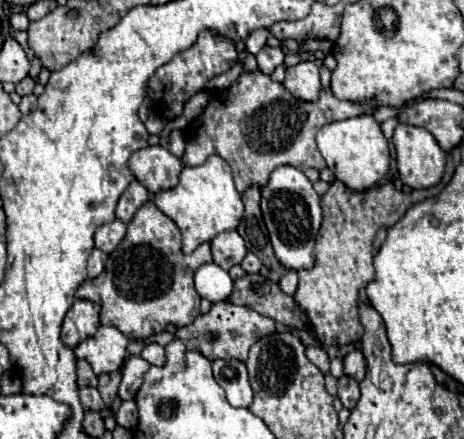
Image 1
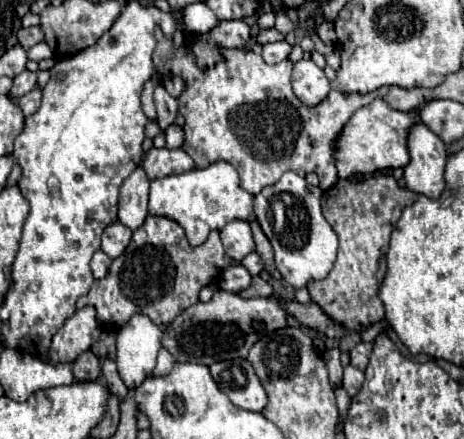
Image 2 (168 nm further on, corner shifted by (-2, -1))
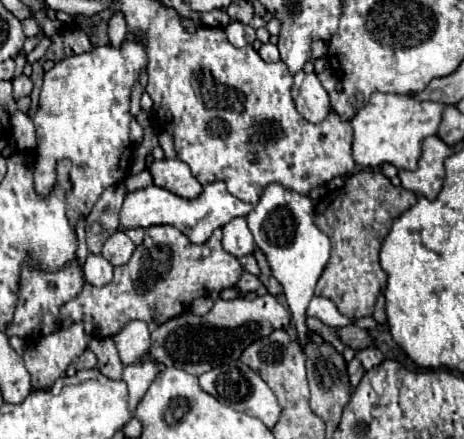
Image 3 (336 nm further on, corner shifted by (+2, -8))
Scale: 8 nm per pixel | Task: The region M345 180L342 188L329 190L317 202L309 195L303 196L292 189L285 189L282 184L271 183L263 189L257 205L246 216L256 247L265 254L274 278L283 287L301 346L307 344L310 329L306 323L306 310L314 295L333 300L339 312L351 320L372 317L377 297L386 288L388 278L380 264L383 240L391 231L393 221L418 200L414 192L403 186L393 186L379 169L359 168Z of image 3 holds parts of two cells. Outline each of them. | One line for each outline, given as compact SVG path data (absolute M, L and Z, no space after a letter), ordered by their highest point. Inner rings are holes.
M359 168L345 180L342 188L329 190L314 205L315 225L329 237L331 242L330 258L328 264L325 265L320 280L317 280L314 295L333 300L339 312L353 320L355 318L372 317L377 297L386 288L388 278L388 274L384 272L380 264L380 250L383 240L391 231L393 221L415 205L418 197L414 192L403 188L403 186L393 186L390 179L385 177L379 169Z
M271 183L263 189L257 205L246 216L256 247L265 254L274 278L283 287L301 346L307 344L310 331L306 310L313 299L317 280L328 264L331 250L329 237L315 225L314 205L309 195L303 196L292 189L285 189L282 184Z

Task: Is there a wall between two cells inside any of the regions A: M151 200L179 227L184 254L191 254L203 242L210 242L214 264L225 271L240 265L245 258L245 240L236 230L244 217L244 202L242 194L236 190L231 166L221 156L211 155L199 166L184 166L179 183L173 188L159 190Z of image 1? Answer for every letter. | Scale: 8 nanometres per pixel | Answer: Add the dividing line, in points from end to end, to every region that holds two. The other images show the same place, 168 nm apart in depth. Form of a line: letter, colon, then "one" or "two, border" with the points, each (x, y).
A: two, border (235, 230), (226, 229), (221, 231), (210, 241)

